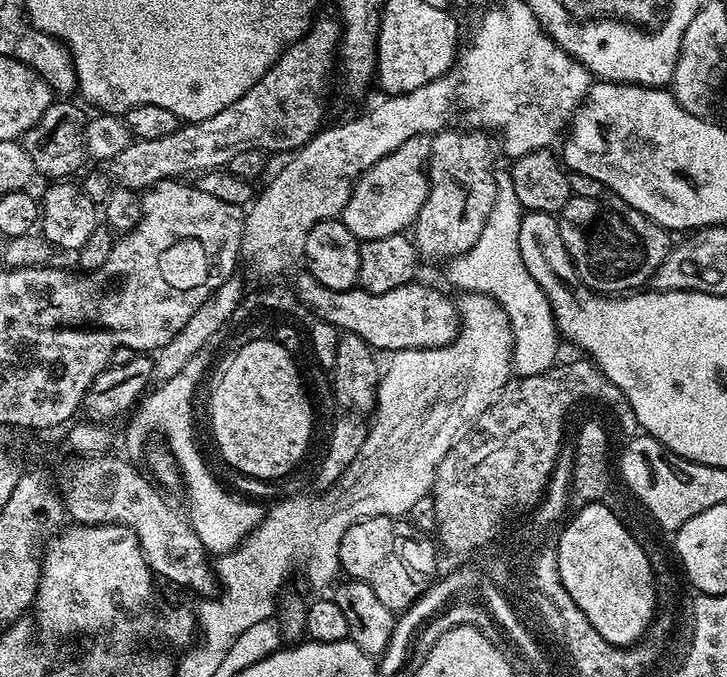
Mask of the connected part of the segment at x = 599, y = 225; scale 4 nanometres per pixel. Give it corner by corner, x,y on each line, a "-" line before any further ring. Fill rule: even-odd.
573,196
558,219
562,242
566,242
579,283
601,294
628,294
643,289
658,266
662,266
670,247
665,229
630,205
612,198
597,202

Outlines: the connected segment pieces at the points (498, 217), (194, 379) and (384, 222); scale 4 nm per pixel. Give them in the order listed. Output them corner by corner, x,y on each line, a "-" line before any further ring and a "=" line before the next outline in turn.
511,171
496,172
496,201
490,210
490,218
482,230
482,238
466,254
447,261
448,280
461,293
477,292
487,296
502,309
508,327
512,330
512,370
516,376
533,376
547,372
557,363
556,319
552,316
546,294
530,278
530,270
522,262
518,250
518,226
522,209
518,194
514,194
=
201,355
195,356
182,366
178,374
174,374
174,377
166,381
161,381
154,392
149,391
141,399
139,405
141,417
131,418
126,430
126,444
130,448
138,448
145,442
148,432
162,434
165,440
163,443
176,462
181,483
184,482
188,504
186,519
198,534
205,551
214,556
221,556
232,552
260,524
264,517
264,510
263,507
260,508
244,498
230,494
220,486
196,446
192,400
196,386
206,370
203,360
=
415,136
398,150
386,154
361,179
355,181
350,198
344,204
342,219
346,230
363,242
374,238
390,238
407,233
418,218
418,210
428,197
428,136

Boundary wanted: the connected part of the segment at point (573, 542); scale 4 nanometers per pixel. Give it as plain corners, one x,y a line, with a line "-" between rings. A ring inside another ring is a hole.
585,503
580,513
560,532
560,541
554,544
554,565
560,571
561,581
570,597
581,607
582,613
608,643
634,645
647,631
656,615
655,577
642,546
630,535
626,526
600,503

